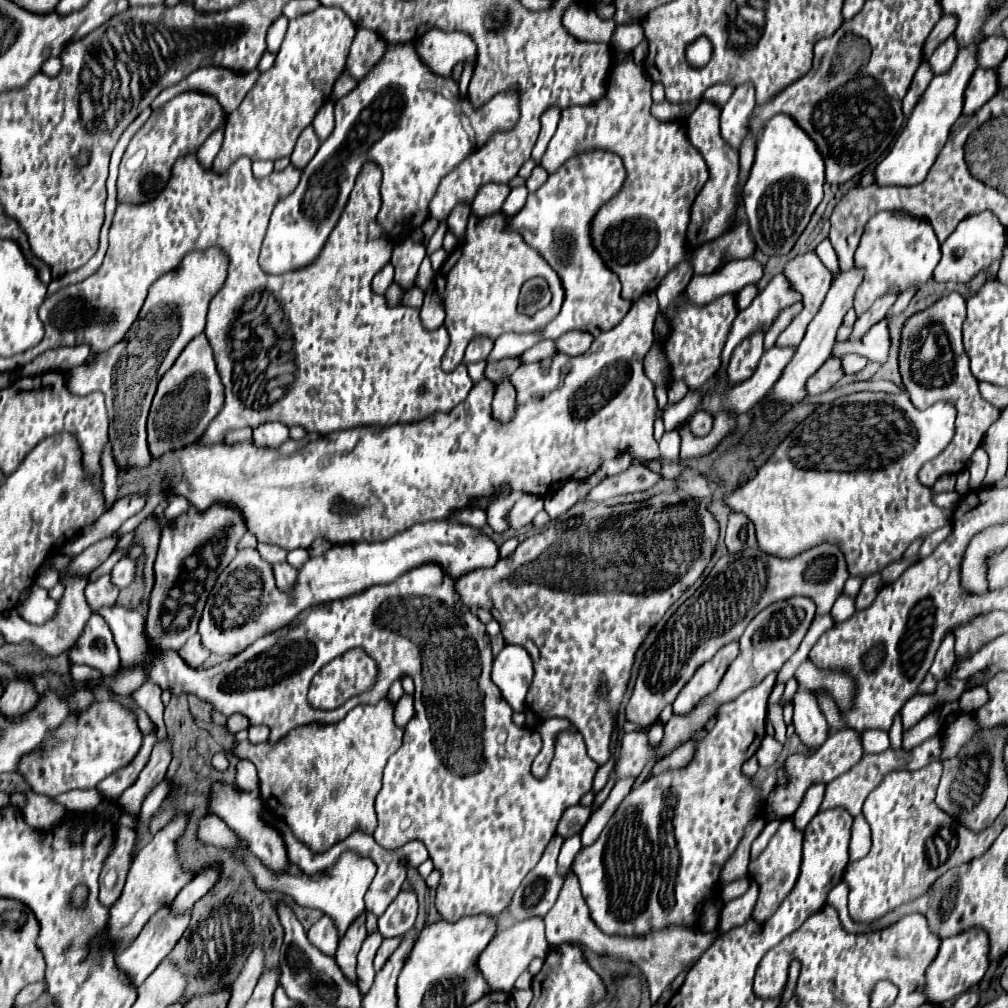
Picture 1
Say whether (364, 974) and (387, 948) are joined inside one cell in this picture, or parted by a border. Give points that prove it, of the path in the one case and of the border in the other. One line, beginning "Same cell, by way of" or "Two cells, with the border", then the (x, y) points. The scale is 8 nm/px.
Two cells, with the border (375, 973), (373, 961), (376, 957), (378, 948), (381, 946), (381, 943), (383, 942), (383, 939)

